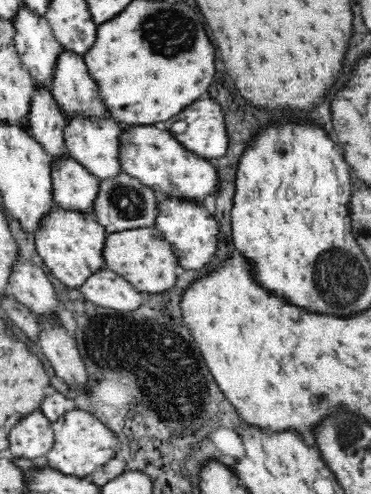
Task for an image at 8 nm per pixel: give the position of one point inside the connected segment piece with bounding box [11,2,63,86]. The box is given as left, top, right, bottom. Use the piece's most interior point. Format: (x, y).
(36, 43)

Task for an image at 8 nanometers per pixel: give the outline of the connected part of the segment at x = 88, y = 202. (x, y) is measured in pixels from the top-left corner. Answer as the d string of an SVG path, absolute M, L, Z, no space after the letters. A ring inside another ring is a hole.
M67 152L51 155L53 201L64 208L93 210L99 178Z

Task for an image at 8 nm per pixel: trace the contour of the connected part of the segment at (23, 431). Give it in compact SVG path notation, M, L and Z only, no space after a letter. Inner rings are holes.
M42 412L22 418L10 430L10 454L13 458L34 460L46 457L54 443L52 423Z

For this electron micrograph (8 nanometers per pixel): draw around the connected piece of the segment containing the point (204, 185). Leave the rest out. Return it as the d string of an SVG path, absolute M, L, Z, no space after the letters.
M126 125L122 130L117 154L122 171L150 187L157 195L182 196L210 203L216 190L216 169L211 161L182 148L170 132L154 126Z

